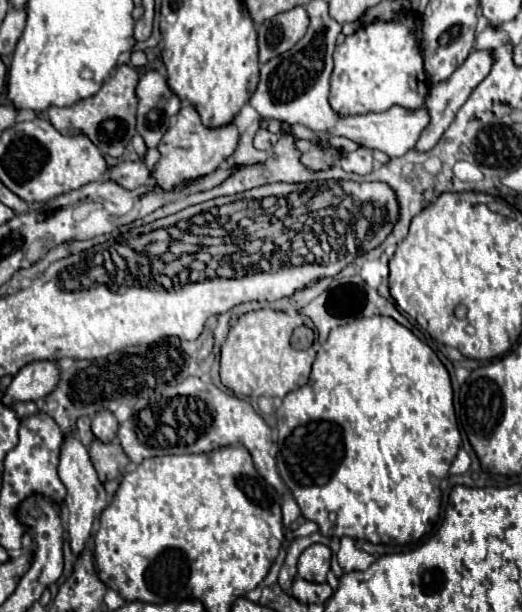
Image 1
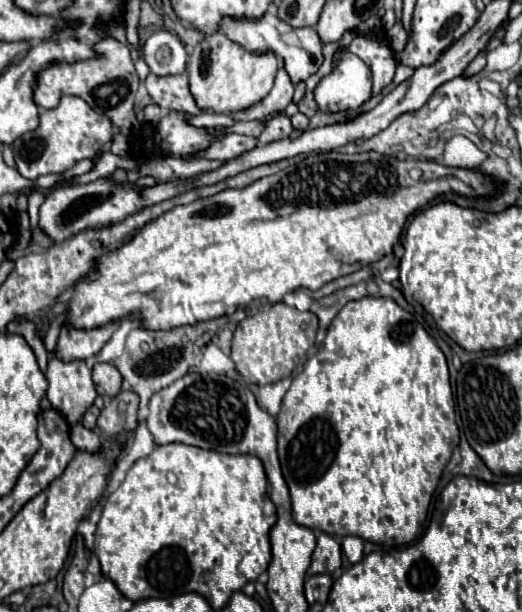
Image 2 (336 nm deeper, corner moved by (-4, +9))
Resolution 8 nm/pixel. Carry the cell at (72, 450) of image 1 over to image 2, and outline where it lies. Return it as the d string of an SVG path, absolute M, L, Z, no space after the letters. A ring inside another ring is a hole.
M51 358L45 378L49 382L47 398L53 408L65 416L69 426L79 424L97 398L91 372L85 362L61 362Z

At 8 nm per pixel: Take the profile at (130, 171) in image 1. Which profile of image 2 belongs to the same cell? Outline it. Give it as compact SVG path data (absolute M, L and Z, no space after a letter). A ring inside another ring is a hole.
M227 134L221 140L213 140L209 144L209 148L199 150L193 158L209 158L209 160L229 160L235 158L239 154L243 154L243 150L251 150L253 146L257 146L257 138L251 136L239 136L239 134Z

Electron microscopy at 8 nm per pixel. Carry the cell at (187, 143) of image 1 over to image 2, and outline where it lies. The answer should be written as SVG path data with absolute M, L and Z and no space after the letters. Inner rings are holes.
M215 32L205 36L189 56L189 90L203 112L233 114L259 104L269 90L277 74L277 58L273 54L247 54L241 46L235 46L225 34Z

